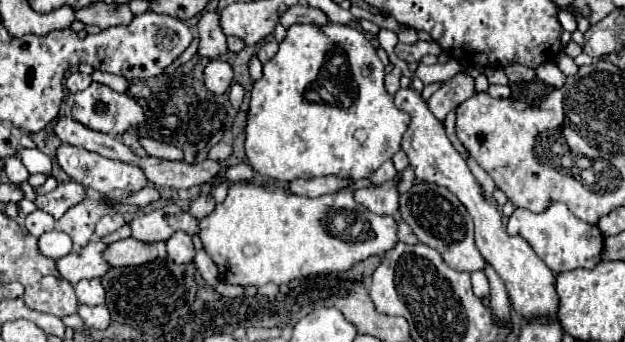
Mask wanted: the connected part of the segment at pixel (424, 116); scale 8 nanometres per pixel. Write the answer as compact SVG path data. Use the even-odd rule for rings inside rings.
M399 89L395 93L395 105L403 111L407 111L413 119L409 129L403 135L401 149L407 153L411 169L415 171L417 179L425 183L435 183L441 187L447 187L451 193L457 195L457 199L467 207L467 213L471 215L475 223L475 243L485 261L499 273L503 279L509 299L517 313L523 317L555 317L557 313L557 293L555 293L555 277L553 271L535 255L535 251L529 247L529 243L523 237L509 237L503 229L501 213L497 205L483 195L481 185L469 171L465 159L461 153L453 147L453 143L447 139L443 123L429 111L427 103L421 99L421 93L415 89Z

